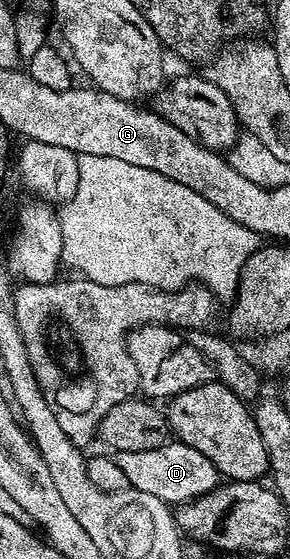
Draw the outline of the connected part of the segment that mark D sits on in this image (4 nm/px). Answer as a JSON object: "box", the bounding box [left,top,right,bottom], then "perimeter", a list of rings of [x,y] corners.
{"box":[112,439,220,507],"perimeter":[[[177,439],[167,440],[165,445],[152,447],[150,451],[117,451],[112,459],[116,467],[128,475],[131,489],[154,495],[170,507],[196,499],[220,483],[220,474],[212,459],[208,459],[208,455],[200,455],[196,447],[188,447]]]}

